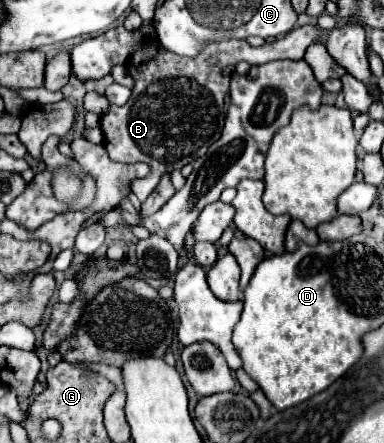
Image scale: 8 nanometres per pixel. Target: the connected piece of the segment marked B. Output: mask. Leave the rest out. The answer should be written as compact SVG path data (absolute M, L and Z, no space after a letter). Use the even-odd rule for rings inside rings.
M304 25L272 43L264 43L262 47L250 47L246 41L238 39L220 41L208 45L194 59L162 49L158 39L136 45L132 57L128 59L128 71L134 79L132 97L122 107L110 105L102 115L102 131L106 135L106 151L110 159L126 165L144 161L152 167L152 173L146 179L132 181L134 195L140 201L146 201L162 175L196 161L220 137L224 125L224 95L228 93L230 83L228 77L222 77L222 67L236 65L238 61L262 65L276 59L302 59L320 33L322 31L318 27Z

